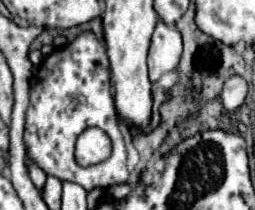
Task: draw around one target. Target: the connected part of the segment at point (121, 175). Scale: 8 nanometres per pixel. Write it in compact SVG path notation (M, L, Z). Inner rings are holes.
M92 30L78 34L64 48L54 48L54 52L48 54L34 72L30 84L30 104L26 110L24 146L26 146L26 158L32 160L38 168L42 168L48 176L76 182L86 192L94 188L108 190L112 186L128 182L126 146L118 130L114 98L110 92L110 68L108 68L106 46ZM76 94L82 94L86 102L76 106L72 102ZM92 126L104 130L110 136L112 154L100 164L80 166L74 158L76 140L86 128Z

